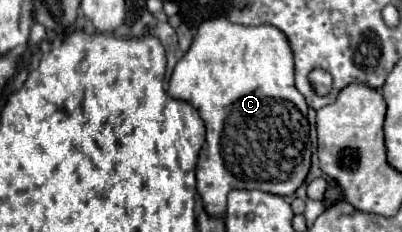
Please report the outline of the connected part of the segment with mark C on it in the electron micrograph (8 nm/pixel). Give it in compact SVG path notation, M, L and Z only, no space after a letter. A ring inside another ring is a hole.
M226 16L210 18L190 44L190 50L176 64L168 94L172 98L192 104L206 126L206 144L198 154L196 190L208 214L224 216L226 196L232 188L258 188L262 192L292 196L306 180L310 168L310 140L306 120L306 100L294 86L294 54L290 42L276 26L242 26L230 22Z

